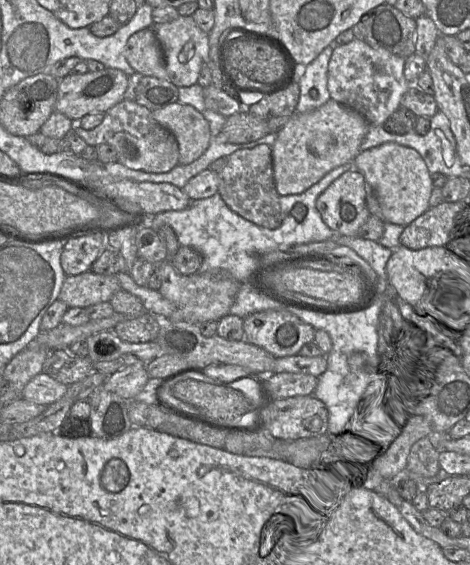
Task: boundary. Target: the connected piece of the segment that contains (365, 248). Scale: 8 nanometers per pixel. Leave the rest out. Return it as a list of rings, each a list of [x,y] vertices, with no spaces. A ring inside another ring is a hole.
[[[336,236],[334,239],[337,244],[353,249],[363,258],[376,272],[380,285],[385,287],[387,284],[386,264],[393,250],[380,245],[376,241],[361,238],[359,236]]]

